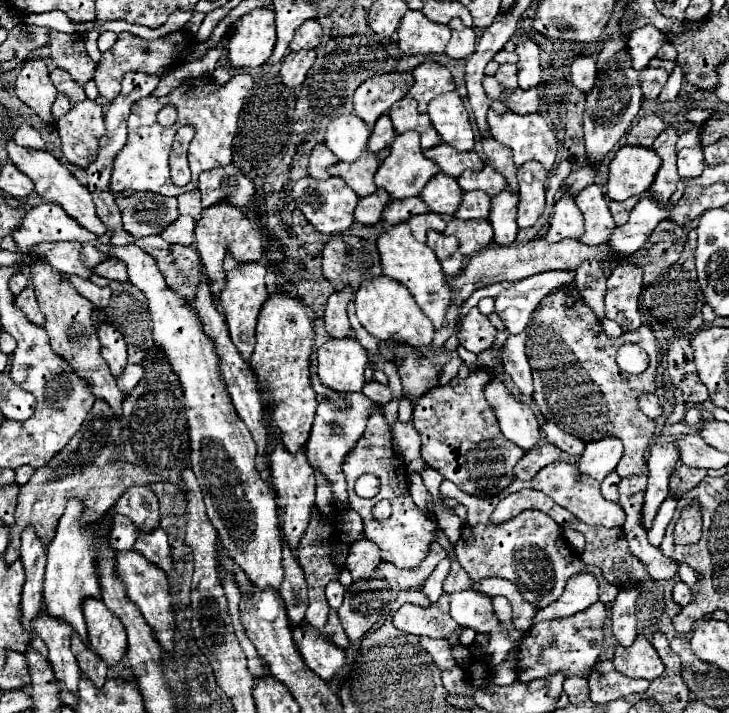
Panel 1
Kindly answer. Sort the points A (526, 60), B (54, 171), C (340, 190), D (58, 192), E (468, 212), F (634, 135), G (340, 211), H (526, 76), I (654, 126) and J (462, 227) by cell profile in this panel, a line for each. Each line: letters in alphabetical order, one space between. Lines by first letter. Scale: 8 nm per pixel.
A H
B D
C G
E
F I
J

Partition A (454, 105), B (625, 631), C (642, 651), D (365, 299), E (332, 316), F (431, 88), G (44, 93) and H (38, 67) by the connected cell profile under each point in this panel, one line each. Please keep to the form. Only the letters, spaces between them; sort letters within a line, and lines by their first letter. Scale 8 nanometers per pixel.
A
B
C
D
E
F
G H

